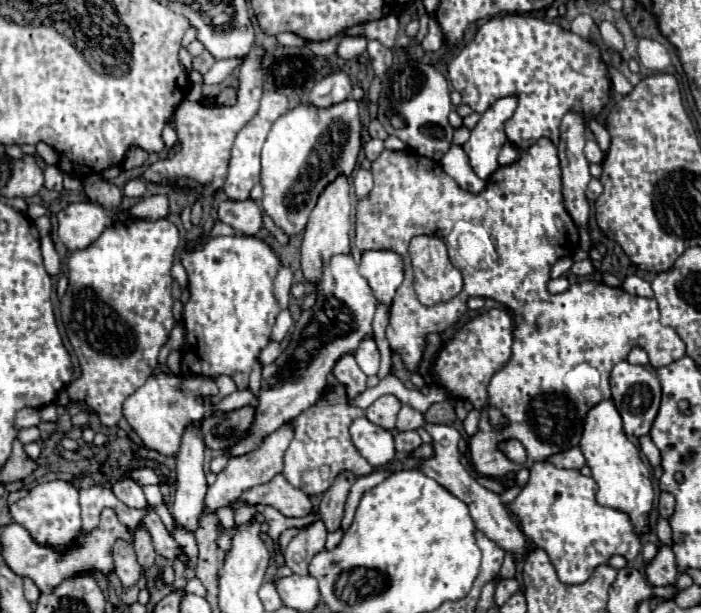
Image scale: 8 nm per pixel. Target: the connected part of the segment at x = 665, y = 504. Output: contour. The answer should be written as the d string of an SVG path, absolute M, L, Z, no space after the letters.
M662 492L660 494L660 502L658 502L658 512L662 518L670 520L672 514L674 514L674 496L668 494L668 492Z

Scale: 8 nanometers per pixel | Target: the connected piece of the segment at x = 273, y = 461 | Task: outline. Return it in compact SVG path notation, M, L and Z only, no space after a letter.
M284 422L278 430L274 430L272 434L268 434L262 444L248 452L248 454L242 454L242 456L234 456L228 460L226 464L226 470L222 470L218 474L218 480L208 488L206 492L206 508L210 512L214 512L216 508L222 508L222 506L228 506L232 504L234 500L238 500L242 496L242 492L246 492L248 488L254 488L254 486L260 486L260 484L266 484L270 482L276 474L282 472L282 464L284 464L284 452L292 440L292 434L294 434L294 424L292 422Z

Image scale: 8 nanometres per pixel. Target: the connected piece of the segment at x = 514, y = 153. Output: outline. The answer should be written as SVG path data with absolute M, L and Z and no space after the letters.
M506 142L504 148L502 148L502 152L500 152L498 162L500 162L500 166L508 166L508 164L514 164L520 156L522 156L522 148L518 148L518 146Z

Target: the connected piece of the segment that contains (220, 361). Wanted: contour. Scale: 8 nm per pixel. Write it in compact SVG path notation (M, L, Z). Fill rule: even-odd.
M204 232L196 238L202 242L200 250L192 250L192 242L186 242L180 252L180 262L188 272L190 280L190 298L184 304L184 328L186 328L186 344L182 346L182 376L208 376L216 380L220 374L230 376L238 390L248 388L248 376L254 368L254 362L260 350L270 340L270 330L280 314L280 302L274 296L274 278L282 266L280 256L257 236L212 236Z

